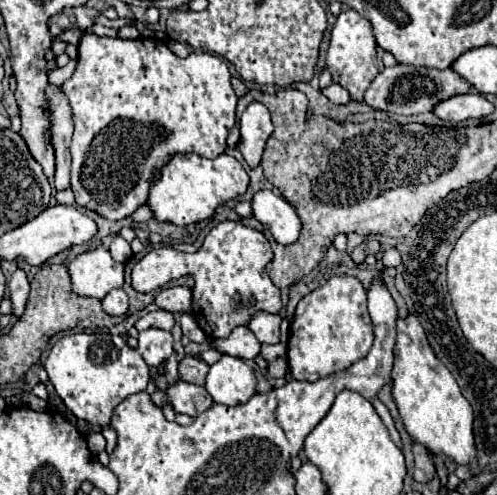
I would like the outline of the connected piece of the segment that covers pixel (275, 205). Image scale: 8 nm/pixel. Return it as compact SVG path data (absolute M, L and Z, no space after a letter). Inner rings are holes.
M269 189L255 193L253 197L253 217L263 223L277 243L291 245L299 239L301 221L295 209L279 195Z

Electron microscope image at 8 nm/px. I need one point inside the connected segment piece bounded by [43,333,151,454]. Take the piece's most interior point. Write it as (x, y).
(92, 374)

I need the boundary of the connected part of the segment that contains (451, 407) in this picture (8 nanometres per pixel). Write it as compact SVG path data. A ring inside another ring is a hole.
M409 313L405 319L397 319L397 343L391 379L391 395L397 403L399 417L407 433L433 453L443 453L457 463L469 463L475 457L473 409L463 397L455 377L435 357L425 329L419 325L419 319L413 313Z

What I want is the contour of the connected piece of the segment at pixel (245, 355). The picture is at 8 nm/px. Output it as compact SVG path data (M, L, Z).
M235 327L229 337L211 341L211 347L215 347L219 353L233 355L239 359L255 359L261 351L261 343L249 327Z

